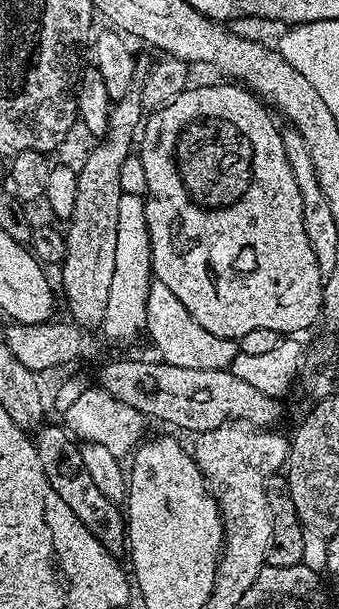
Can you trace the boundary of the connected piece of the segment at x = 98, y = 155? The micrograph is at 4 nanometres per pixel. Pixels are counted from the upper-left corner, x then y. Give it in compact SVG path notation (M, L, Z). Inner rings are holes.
M130 93L116 100L109 113L109 124L101 143L89 151L89 156L82 161L77 171L77 188L75 189L75 209L72 219L68 220L65 240L67 253L65 262L59 268L61 287L65 290L65 303L69 306L68 318L77 326L86 329L100 328L103 317L107 313L107 297L111 294L111 277L115 273L115 236L119 230L119 201L121 186L119 185L119 165L128 157L135 147L135 136L143 123L141 96Z

